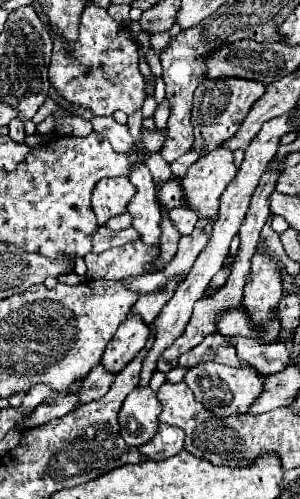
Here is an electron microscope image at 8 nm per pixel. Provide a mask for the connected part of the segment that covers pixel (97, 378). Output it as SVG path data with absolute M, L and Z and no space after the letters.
M101 364L95 366L87 374L87 378L83 380L83 386L81 386L79 394L77 394L79 396L77 404L89 404L89 402L95 402L101 396L105 396L109 392L109 386L113 384L113 378L115 376L109 374L105 368L101 368Z

